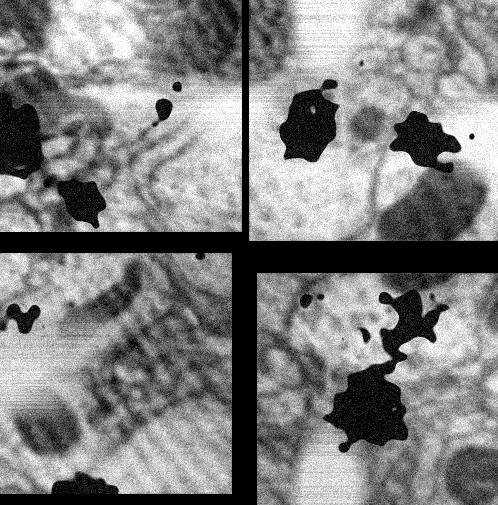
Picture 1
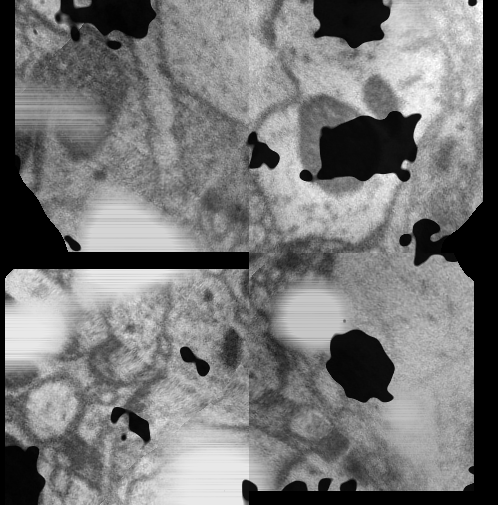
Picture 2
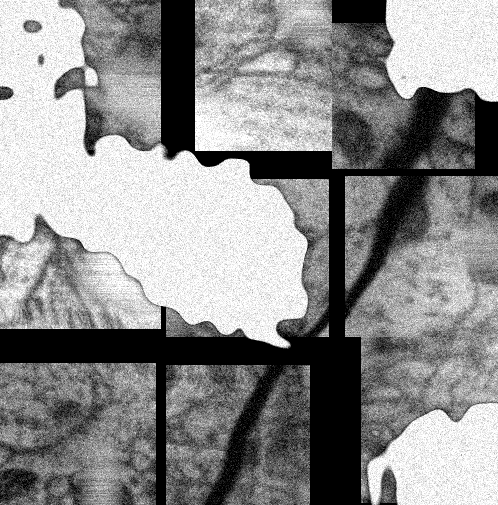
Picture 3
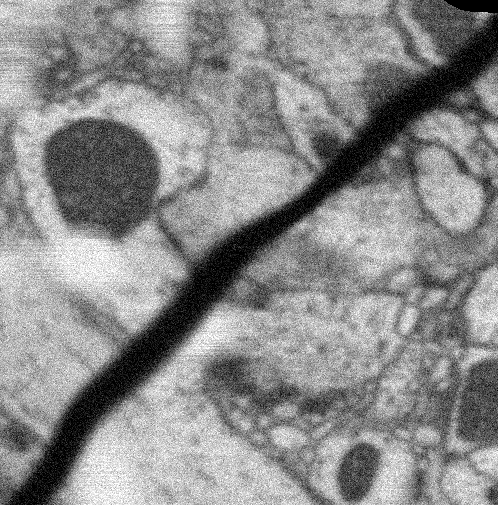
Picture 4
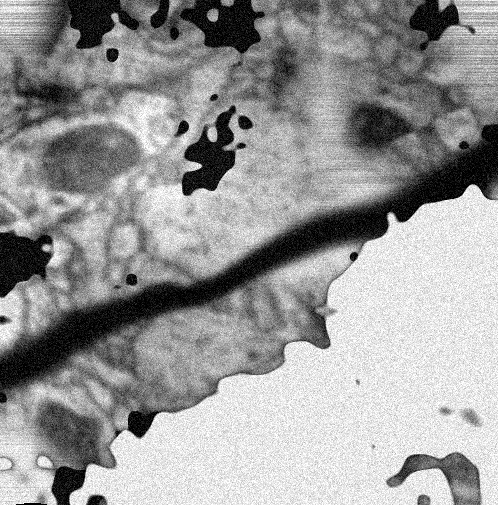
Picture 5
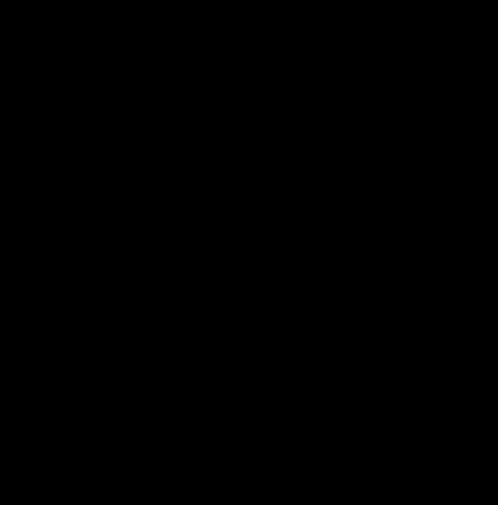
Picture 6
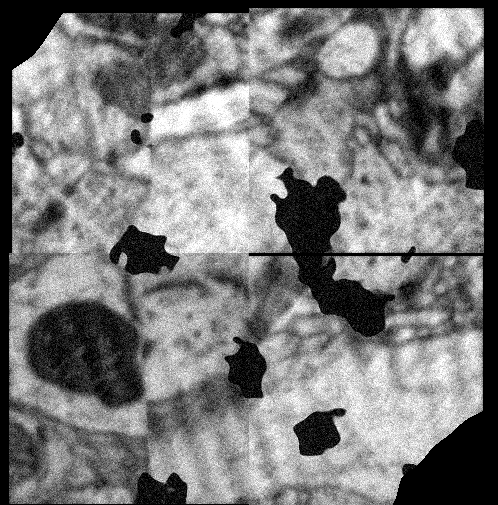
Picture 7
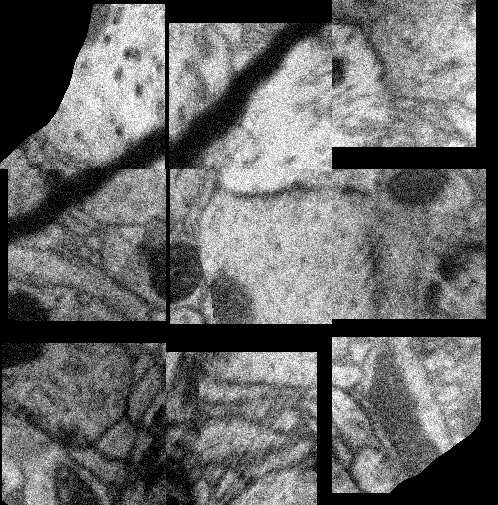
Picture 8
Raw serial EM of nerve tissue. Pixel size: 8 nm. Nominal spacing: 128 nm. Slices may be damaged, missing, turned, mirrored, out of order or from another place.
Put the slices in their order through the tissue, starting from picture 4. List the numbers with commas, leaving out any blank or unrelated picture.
4, 7, 2, 1, 3, 5, 8

